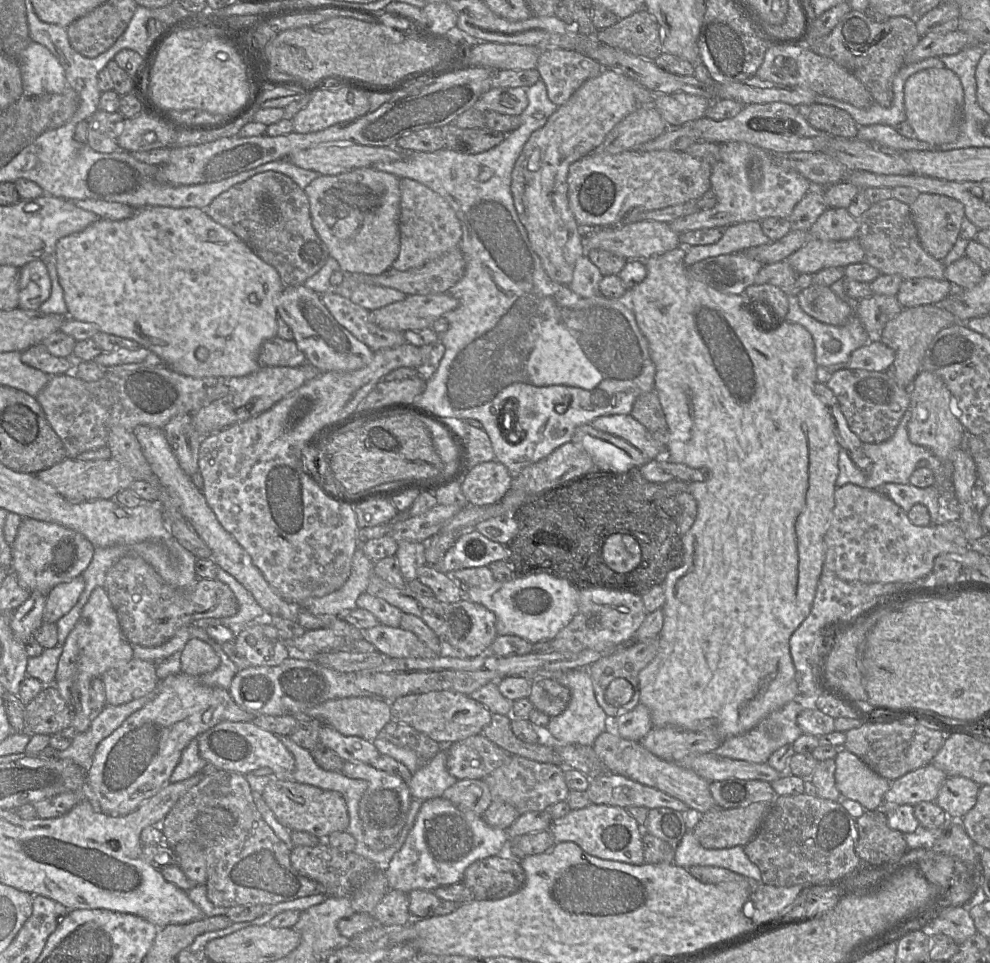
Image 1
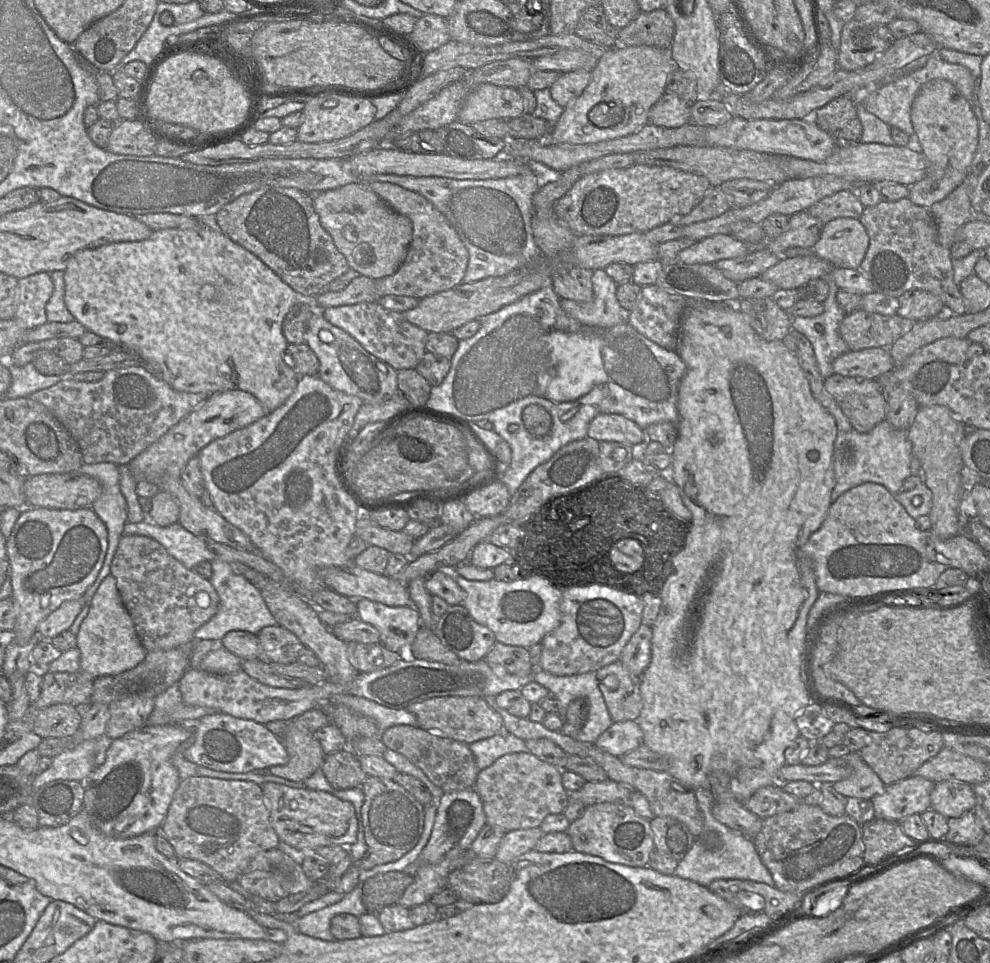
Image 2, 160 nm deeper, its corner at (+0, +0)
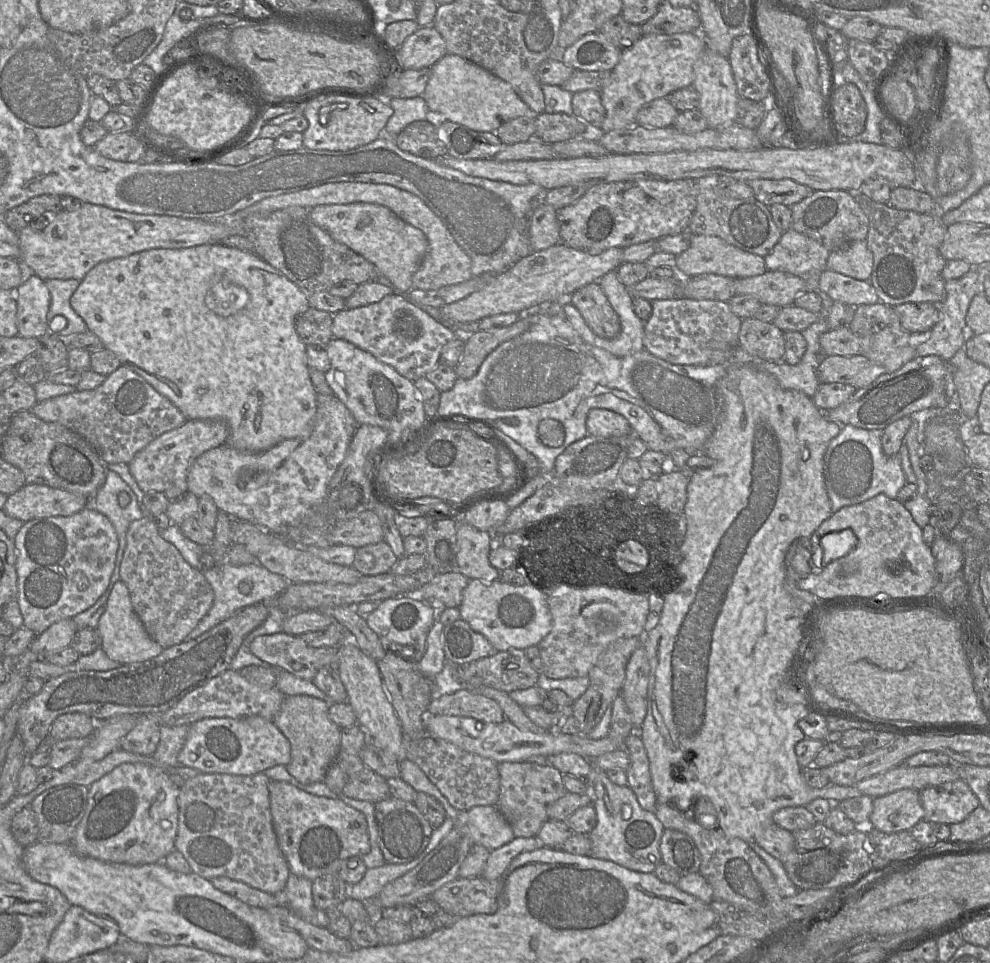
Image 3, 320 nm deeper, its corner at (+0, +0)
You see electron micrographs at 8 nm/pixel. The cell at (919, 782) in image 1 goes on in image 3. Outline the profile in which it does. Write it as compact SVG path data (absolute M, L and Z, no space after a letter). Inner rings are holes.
M900 789L873 799L868 826L884 833L909 831L925 819L919 791Z

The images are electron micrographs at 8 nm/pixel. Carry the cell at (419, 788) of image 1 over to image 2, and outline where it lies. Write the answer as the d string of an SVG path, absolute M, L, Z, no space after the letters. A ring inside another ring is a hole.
M504 730L494 736L477 740L468 745L479 770L490 766L505 754L528 752L524 740Z

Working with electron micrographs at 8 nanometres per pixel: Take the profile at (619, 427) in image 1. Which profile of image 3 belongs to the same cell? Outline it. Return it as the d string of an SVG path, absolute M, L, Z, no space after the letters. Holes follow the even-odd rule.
M592 408L586 419L588 435L596 437L620 437L634 434L629 422L622 415L604 408Z

